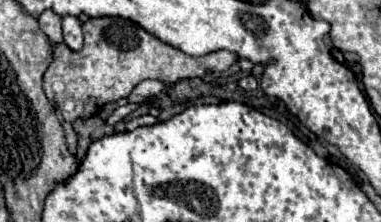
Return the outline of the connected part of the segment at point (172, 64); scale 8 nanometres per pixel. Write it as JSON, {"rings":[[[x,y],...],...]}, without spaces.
{"rings":[[[89,18],[83,24],[85,44],[81,50],[69,50],[67,44],[57,44],[53,48],[53,62],[43,74],[43,92],[61,110],[65,122],[75,122],[77,118],[89,118],[97,108],[127,98],[131,90],[147,80],[159,80],[163,84],[175,84],[183,78],[203,76],[211,72],[223,72],[237,62],[237,56],[219,50],[199,58],[187,56],[181,50],[157,40],[139,24],[123,18]]]}

